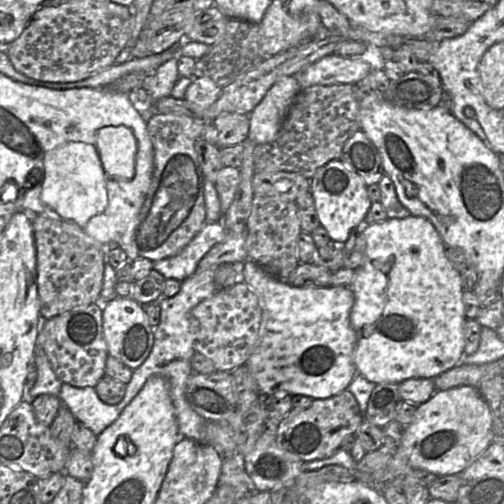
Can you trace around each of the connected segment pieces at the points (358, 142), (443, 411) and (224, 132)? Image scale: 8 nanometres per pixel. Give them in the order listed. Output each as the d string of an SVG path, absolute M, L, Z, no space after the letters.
M362 130L346 141L340 159L346 167L361 176L367 186L379 183L386 175L377 147Z
M463 385L451 388L449 390L436 391L425 403L417 406L412 422L406 426L406 431L402 438L401 445L397 448L409 465L429 471L438 477L446 475L460 475L477 457L479 457L493 442L493 420L490 407L486 400L483 398L479 389L476 387Z
M224 112L213 120L218 130L219 148L244 142L249 137L250 114Z

